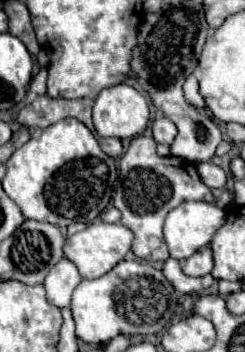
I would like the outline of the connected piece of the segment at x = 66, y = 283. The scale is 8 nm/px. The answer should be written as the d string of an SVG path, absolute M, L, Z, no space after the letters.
M63 258L59 264L53 266L53 270L47 274L43 286L49 298L49 304L57 308L67 308L71 302L71 294L75 286L81 282L81 276L77 272L77 266Z

